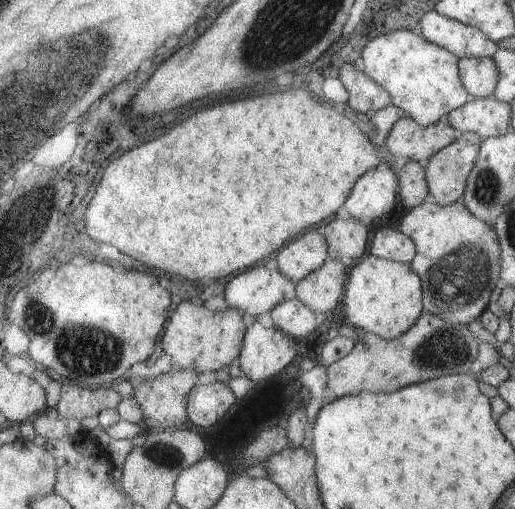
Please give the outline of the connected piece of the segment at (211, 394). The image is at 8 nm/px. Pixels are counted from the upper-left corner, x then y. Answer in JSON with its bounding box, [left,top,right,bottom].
[186,383,237,427]

